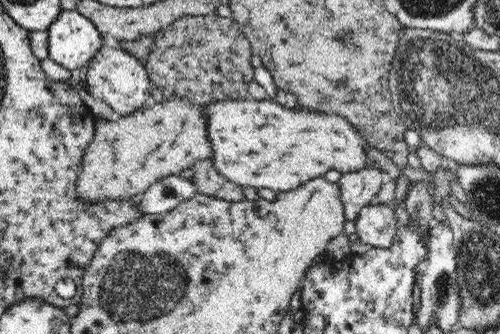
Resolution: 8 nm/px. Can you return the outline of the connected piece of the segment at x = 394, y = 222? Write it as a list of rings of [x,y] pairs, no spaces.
[[[387,205],[365,206],[355,220],[359,240],[375,248],[391,248],[401,227],[394,211]]]

